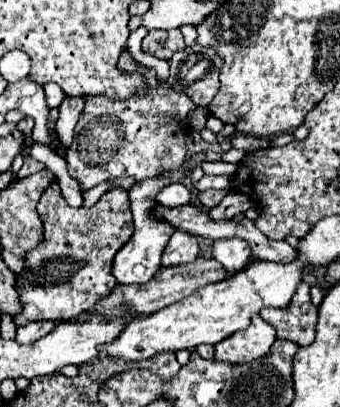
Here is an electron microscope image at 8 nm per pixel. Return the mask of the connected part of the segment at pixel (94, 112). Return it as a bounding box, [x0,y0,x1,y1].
[65,53,195,191]

